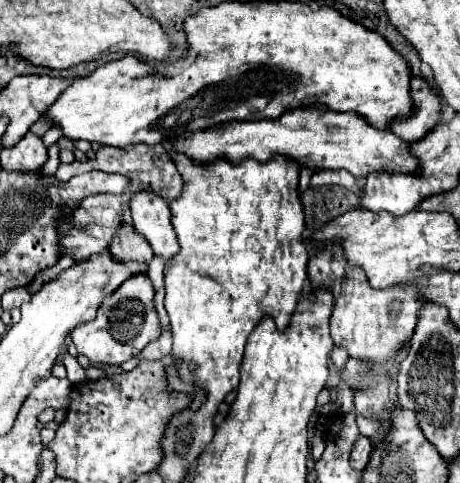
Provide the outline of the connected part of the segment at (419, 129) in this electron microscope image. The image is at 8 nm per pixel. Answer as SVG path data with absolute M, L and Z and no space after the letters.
M412 77L412 99L418 105L414 113L406 121L394 121L390 127L392 133L408 143L422 139L440 121L438 111L442 111L440 97L424 77Z

